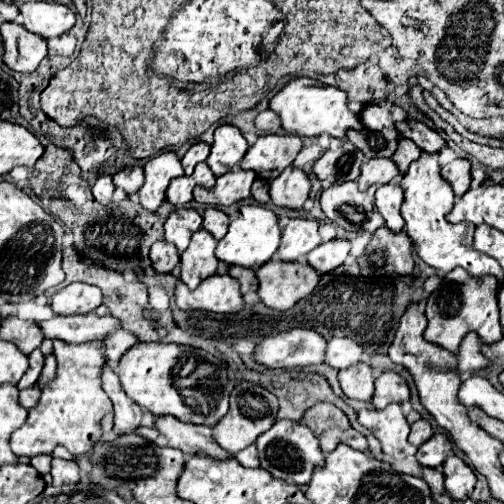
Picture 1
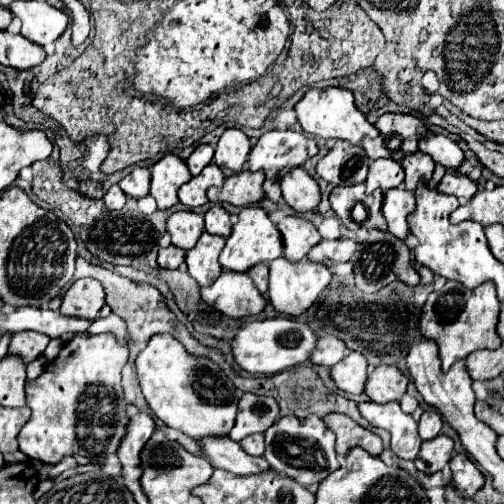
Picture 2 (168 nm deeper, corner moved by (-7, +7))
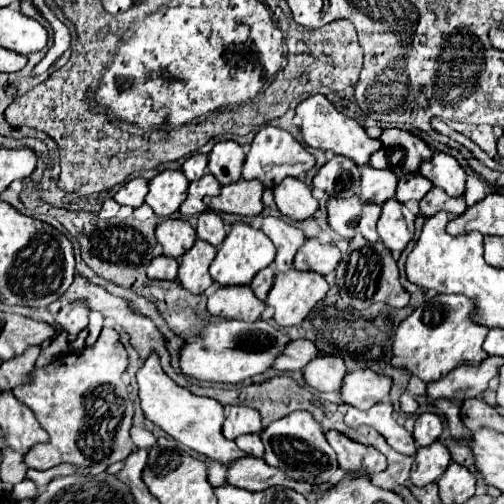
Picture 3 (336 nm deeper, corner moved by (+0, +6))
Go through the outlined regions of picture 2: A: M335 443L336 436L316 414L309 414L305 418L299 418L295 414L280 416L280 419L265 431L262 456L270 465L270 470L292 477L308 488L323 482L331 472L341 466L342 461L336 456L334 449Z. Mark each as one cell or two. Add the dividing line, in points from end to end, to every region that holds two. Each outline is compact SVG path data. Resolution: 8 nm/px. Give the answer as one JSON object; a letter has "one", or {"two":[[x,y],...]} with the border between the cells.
{"A":"one"}

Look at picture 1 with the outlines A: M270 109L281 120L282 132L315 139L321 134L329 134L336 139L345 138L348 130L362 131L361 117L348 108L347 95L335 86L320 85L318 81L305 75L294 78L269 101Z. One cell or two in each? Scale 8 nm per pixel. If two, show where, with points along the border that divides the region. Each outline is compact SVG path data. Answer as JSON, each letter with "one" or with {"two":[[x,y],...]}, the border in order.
{"A":"one"}

